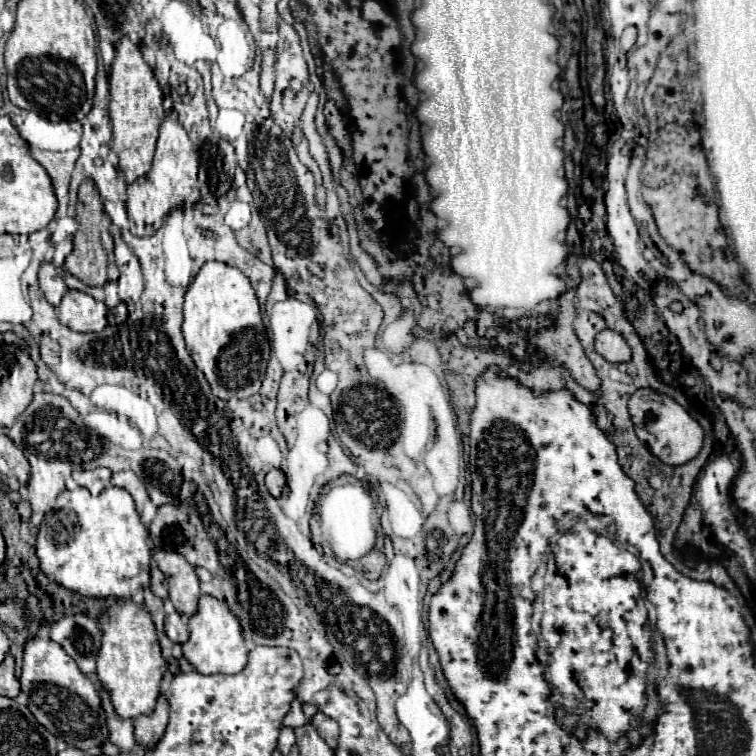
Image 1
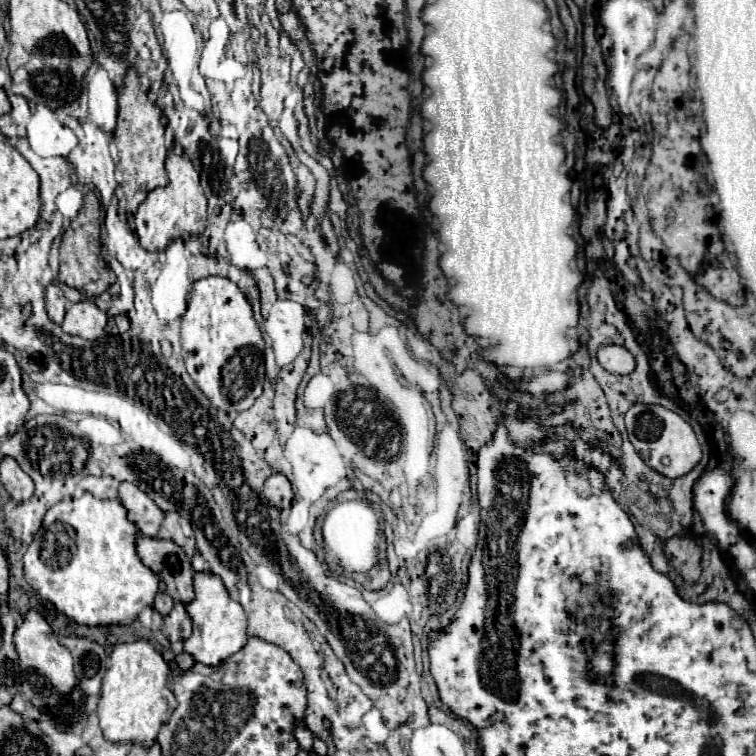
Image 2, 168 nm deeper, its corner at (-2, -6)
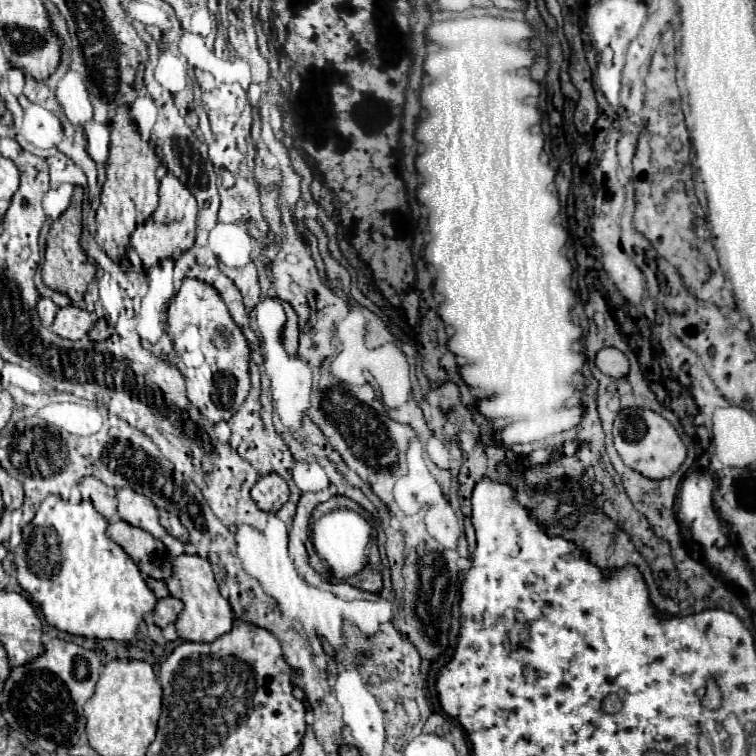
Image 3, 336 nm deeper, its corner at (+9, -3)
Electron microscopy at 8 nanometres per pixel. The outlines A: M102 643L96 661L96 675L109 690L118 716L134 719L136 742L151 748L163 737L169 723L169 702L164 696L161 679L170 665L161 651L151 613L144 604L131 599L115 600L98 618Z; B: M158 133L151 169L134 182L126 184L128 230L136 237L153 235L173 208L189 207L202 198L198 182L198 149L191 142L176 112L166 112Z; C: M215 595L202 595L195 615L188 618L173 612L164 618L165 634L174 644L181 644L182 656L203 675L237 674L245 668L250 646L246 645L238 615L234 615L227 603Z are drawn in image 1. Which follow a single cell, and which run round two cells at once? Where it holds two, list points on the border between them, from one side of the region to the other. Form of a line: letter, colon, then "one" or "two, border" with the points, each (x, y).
A: two, border (162, 691), (156, 698), (152, 711), (150, 713), (142, 713), (134, 719)
B: one
C: two, border (187, 618), (189, 635), (181, 644)

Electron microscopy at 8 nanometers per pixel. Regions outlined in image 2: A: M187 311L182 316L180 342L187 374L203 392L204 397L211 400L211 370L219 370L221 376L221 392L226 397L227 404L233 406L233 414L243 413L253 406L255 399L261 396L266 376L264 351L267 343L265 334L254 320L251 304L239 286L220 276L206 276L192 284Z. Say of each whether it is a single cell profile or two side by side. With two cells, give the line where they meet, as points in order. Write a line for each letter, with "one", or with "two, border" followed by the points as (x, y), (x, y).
A: one

